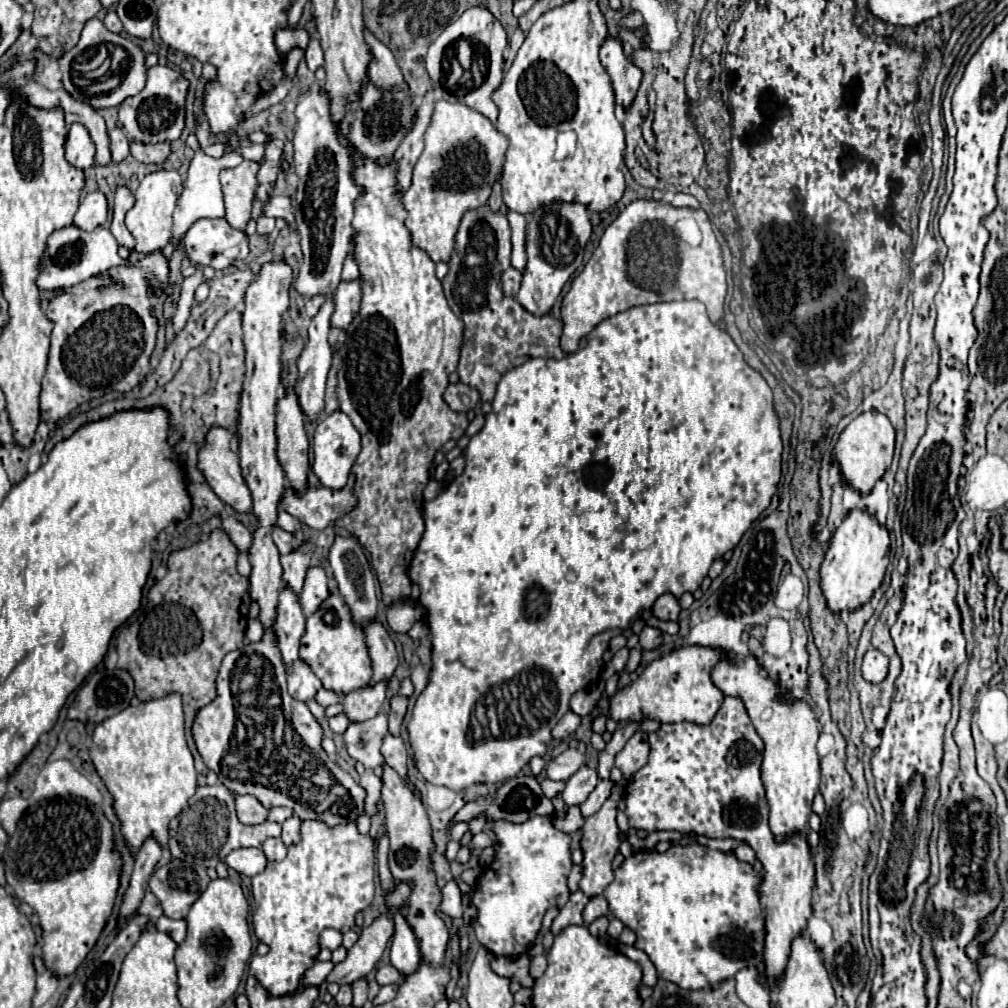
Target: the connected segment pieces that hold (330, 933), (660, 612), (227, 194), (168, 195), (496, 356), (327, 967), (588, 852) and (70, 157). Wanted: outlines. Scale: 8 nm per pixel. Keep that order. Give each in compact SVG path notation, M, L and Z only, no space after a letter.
M328 928L328 930L320 932L320 940L318 940L318 944L320 944L322 948L336 950L336 948L342 944L342 934L340 934L338 930L332 930L332 928Z
M664 594L664 596L658 596L658 600L654 602L652 606L652 612L656 618L660 620L678 620L678 614L680 614L680 604L678 604L678 598L672 596L672 594Z
M244 160L238 168L226 168L220 174L224 204L226 204L226 220L232 228L244 230L250 220L250 210L256 192L256 172L260 164L254 160Z
M156 170L144 176L144 180L134 192L136 202L126 216L126 226L136 238L136 252L150 254L162 250L172 240L172 212L176 208L176 200L182 188L182 178L176 170Z
M488 204L464 212L460 220L460 228L456 232L456 246L448 260L448 274L442 280L446 300L452 308L452 312L458 316L462 314L464 320L464 342L462 342L462 354L458 364L460 382L476 388L480 392L480 398L484 402L492 402L496 394L496 386L504 372L524 364L530 358L564 358L566 352L560 348L560 334L562 334L562 320L554 318L552 314L544 316L532 316L524 306L520 306L514 298L504 296L500 288L500 274L510 266L510 224L502 212L490 210Z
M314 962L312 968L308 968L308 972L304 972L304 980L300 980L300 988L296 988L296 992L288 992L286 996L296 996L308 986L318 986L320 982L326 980L326 976L330 974L332 968L334 968L332 962Z
M614 784L614 792L612 796L602 804L602 808L592 814L590 818L586 818L584 826L582 826L582 840L580 840L580 848L584 854L582 860L582 880L580 880L580 890L592 898L604 892L604 888L614 880L612 876L612 858L618 852L620 846L620 830L616 824L616 812L618 812L618 802L620 802L623 789Z
M72 124L66 138L66 160L76 168L86 170L94 164L94 154L96 150L88 130L82 124Z

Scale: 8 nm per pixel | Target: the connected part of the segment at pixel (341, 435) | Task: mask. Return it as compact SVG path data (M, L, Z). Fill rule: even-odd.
M336 410L318 422L316 432L314 432L314 464L312 464L312 470L318 476L322 486L332 488L332 490L344 488L358 452L360 452L360 434L352 426L350 418L344 412Z

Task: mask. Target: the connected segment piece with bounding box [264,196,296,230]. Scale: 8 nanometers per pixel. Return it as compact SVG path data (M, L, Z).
M272 196L270 202L264 204L264 214L266 214L266 216L284 218L284 220L296 230L296 218L294 218L292 198L288 198L288 196Z

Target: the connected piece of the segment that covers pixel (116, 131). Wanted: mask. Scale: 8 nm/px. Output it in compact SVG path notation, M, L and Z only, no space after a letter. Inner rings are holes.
M112 128L110 132L110 150L112 150L112 162L122 162L128 154L130 154L130 148L128 148L128 138L126 134L120 130L120 128Z

